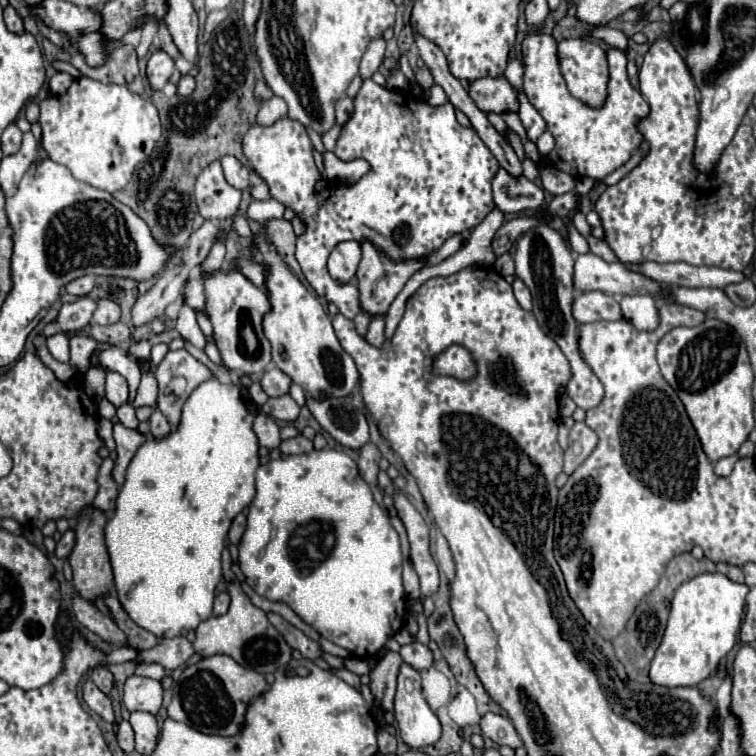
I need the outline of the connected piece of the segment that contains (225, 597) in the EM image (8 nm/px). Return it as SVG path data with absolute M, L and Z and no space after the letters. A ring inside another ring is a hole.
M220 592L216 596L216 600L214 600L214 616L224 614L228 610L228 606L230 606L230 594L228 592Z

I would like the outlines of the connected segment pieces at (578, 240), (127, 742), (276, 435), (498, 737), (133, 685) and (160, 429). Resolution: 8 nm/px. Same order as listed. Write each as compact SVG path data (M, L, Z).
M574 226L568 228L568 234L570 234L570 236L568 236L568 242L570 242L570 246L572 246L572 250L574 250L576 254L588 254L588 252L590 252L586 238L580 236Z
M128 720L120 722L116 738L118 738L118 744L120 744L120 748L124 752L132 752L134 750L134 730L132 730L132 726L130 726Z
M256 414L254 432L258 436L260 446L268 448L270 456L276 458L278 456L278 444L280 444L280 428L274 422L274 418L268 416L268 414Z
M484 714L480 720L480 728L482 728L482 736L490 738L498 746L510 746L510 748L522 746L522 740L520 740L514 724L506 716Z
M130 676L124 684L124 706L130 712L142 710L156 714L162 706L162 686L152 678Z
M154 408L154 412L152 412L148 422L150 422L150 434L152 436L166 436L172 430L170 422L166 420L166 416L158 408Z

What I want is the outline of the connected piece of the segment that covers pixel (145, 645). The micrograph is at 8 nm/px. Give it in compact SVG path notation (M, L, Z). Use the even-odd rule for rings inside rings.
M106 594L104 596L104 604L110 608L112 620L116 622L116 626L126 634L126 646L132 646L136 650L150 650L150 648L154 648L154 646L160 644L158 636L154 636L148 630L136 626L128 618L128 614L122 610L122 606L120 606L120 602L118 602L118 598L114 594Z

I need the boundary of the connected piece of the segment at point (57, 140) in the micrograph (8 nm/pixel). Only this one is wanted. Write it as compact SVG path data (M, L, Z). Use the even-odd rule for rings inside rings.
M78 78L66 94L50 96L40 102L42 150L50 160L64 164L78 180L106 190L122 190L136 166L146 160L162 136L158 110L146 98L126 86L102 84L92 78Z

